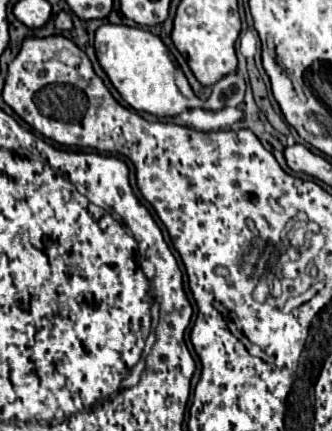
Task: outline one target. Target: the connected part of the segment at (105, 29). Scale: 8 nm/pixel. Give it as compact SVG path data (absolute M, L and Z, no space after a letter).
M103 24L95 32L93 46L109 82L115 86L121 98L137 112L149 112L155 116L175 116L189 108L211 109L207 108L207 100L199 100L193 94L183 70L173 60L169 48L155 34L137 26L133 28L123 24Z

